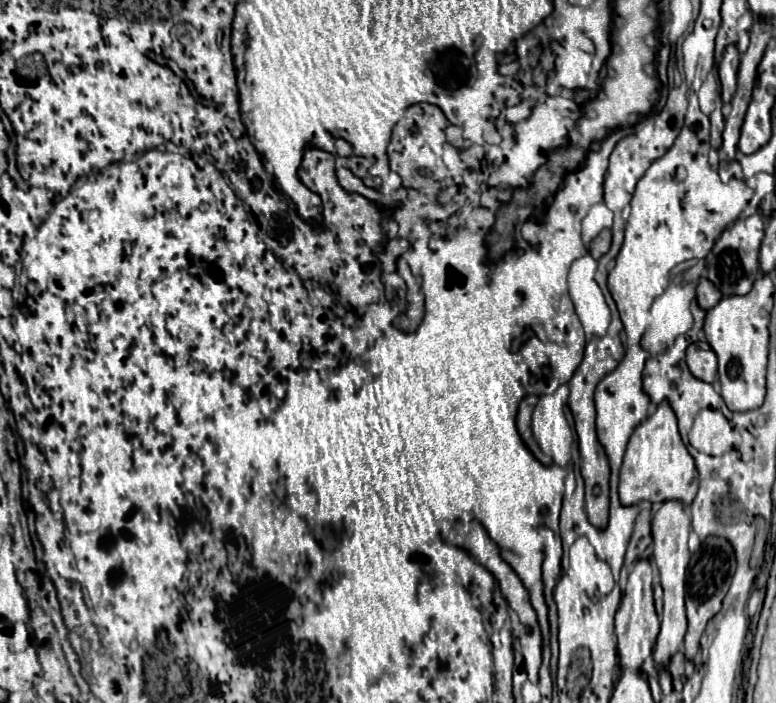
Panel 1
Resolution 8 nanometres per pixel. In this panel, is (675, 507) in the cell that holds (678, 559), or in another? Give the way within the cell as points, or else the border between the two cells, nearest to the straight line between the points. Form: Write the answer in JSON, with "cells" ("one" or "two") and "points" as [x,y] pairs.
{"cells":"one","points":[[681,540]]}

